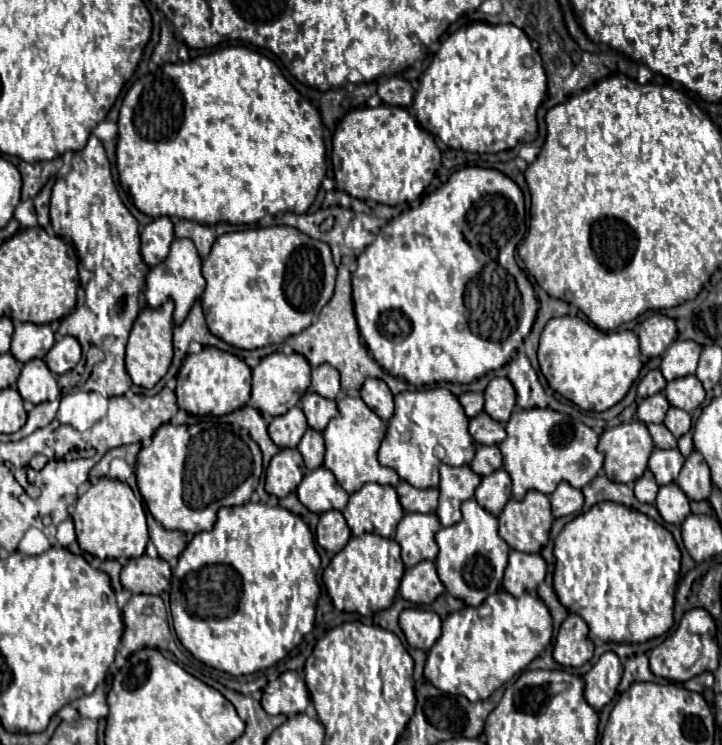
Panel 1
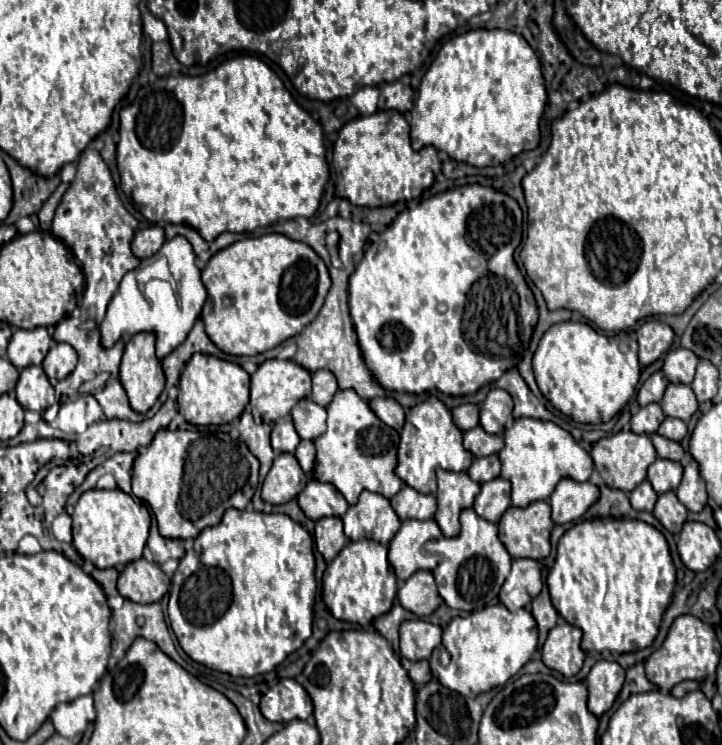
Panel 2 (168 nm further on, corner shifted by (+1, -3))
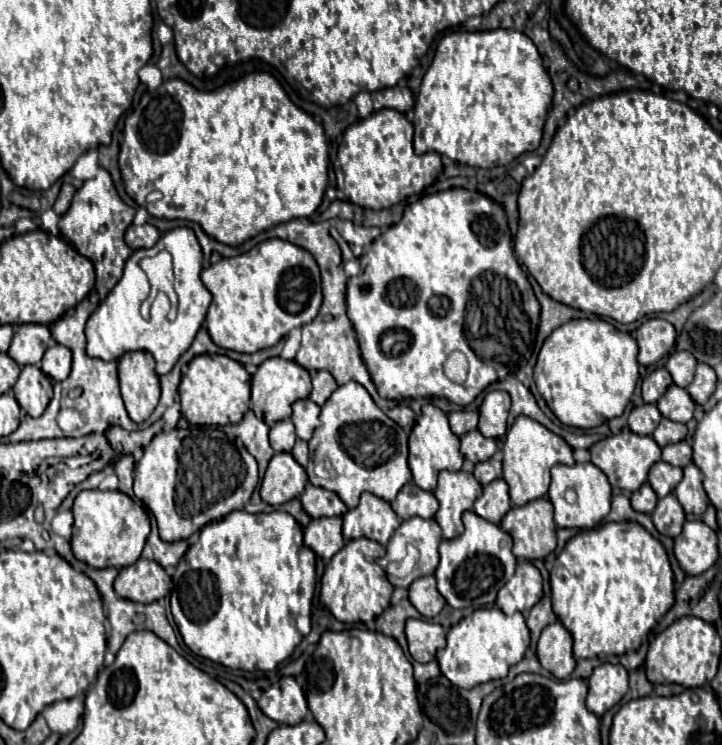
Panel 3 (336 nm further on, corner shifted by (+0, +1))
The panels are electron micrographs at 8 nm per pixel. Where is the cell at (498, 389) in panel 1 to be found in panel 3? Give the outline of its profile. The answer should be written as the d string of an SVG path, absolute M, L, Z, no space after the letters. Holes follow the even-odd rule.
M490 391L486 393L480 405L480 423L478 431L486 433L486 437L502 437L508 427L508 411L510 411L510 395L506 391Z

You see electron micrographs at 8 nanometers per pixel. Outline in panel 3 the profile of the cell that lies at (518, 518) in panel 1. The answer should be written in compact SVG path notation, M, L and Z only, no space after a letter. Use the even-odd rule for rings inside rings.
M540 497L522 507L512 507L500 527L514 539L514 555L518 559L544 559L556 547L556 523L552 519L552 505Z

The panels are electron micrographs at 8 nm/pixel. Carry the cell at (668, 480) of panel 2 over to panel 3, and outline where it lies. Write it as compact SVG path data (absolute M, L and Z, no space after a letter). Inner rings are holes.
M658 461L652 465L650 475L648 475L648 483L652 485L652 489L656 491L658 497L666 497L668 493L674 491L674 487L680 483L682 479L682 469L674 467L666 461Z

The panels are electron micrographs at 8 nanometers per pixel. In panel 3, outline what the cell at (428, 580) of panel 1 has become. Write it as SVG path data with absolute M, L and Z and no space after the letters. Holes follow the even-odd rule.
M424 575L418 577L410 587L410 603L418 609L418 613L422 617L436 617L440 613L440 609L446 605L444 597L438 593L436 589L436 579L434 575Z

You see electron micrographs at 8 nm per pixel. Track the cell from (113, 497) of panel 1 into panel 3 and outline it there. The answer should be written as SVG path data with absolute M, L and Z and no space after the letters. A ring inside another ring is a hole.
M80 491L72 505L74 517L72 552L78 561L96 569L128 567L140 559L146 537L150 535L148 509L134 503L122 491Z

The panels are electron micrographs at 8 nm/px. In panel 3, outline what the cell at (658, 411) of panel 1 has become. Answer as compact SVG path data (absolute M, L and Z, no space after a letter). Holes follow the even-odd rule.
M640 405L640 407L632 409L632 413L628 417L628 425L638 435L652 435L652 431L660 423L660 419L662 419L662 415L656 405Z

